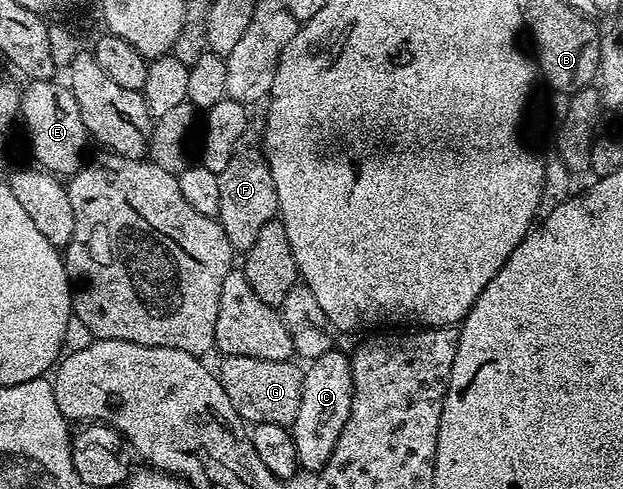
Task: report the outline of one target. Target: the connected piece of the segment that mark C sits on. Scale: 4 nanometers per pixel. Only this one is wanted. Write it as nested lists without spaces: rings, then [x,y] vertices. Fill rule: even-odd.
[[[340,349],[328,351],[304,368],[299,413],[295,413],[291,424],[297,462],[304,470],[306,467],[310,473],[316,473],[327,465],[335,441],[339,441],[339,433],[343,433],[343,425],[347,425],[352,400],[353,365],[346,352],[344,355]]]

